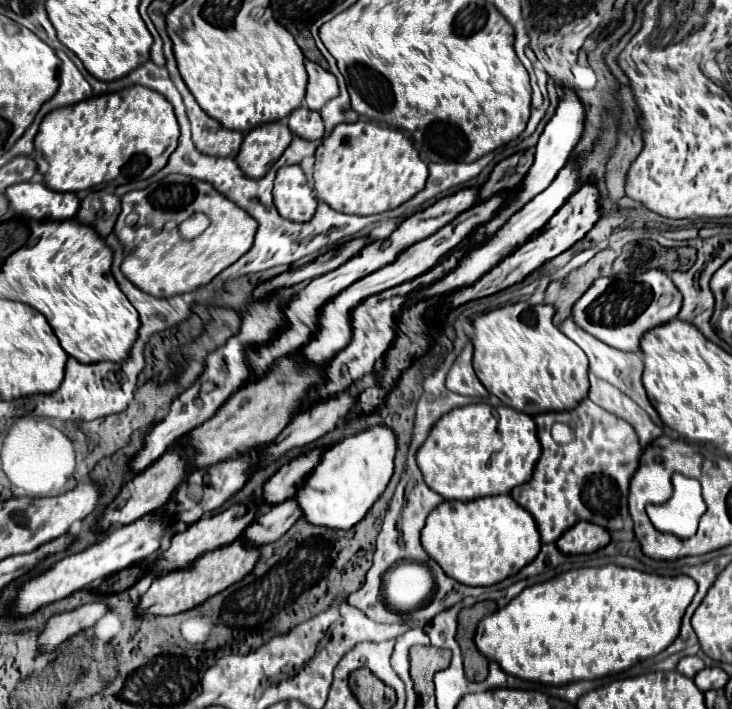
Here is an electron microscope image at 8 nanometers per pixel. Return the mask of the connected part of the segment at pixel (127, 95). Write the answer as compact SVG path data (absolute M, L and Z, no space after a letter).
M132 85L118 93L94 95L74 105L52 109L40 123L38 135L34 139L34 161L38 171L44 177L44 185L60 193L78 193L78 191L98 191L112 185L120 175L126 179L148 179L160 171L168 157L178 145L178 121L174 107L158 91Z

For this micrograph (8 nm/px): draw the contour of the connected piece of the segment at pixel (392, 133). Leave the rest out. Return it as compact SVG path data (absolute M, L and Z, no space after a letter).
M372 121L336 125L336 129L328 137L324 137L316 149L316 163L314 163L316 197L342 213L374 215L374 213L384 213L388 209L396 209L398 205L414 197L418 191L422 191L426 179L428 179L428 167L418 157L418 151L414 149L412 141L402 131L380 127Z

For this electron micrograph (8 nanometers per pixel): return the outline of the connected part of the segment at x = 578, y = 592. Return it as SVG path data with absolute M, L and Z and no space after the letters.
M618 565L574 569L552 581L526 587L506 607L484 617L478 623L474 643L484 657L496 661L506 673L520 679L540 681L546 685L596 679L608 673L624 671L632 663L664 651L678 637L682 615L694 593L696 581L684 575L660 577Z

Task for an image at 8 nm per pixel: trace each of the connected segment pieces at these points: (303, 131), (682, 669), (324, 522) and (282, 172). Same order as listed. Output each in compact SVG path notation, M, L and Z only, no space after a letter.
M298 107L298 109L294 109L290 113L288 127L290 127L290 131L294 135L304 137L308 141L324 137L324 125L322 125L320 113L318 111L310 111L306 107Z
M698 655L684 657L684 659L680 659L680 663L678 663L676 669L678 669L678 673L682 673L686 677L694 677L698 671L704 669L704 661Z
M380 425L326 449L320 463L296 491L294 499L302 509L302 519L328 529L350 529L360 523L392 477L394 453L396 435Z
M286 165L276 171L272 195L278 213L290 221L308 221L316 211L312 187L300 165Z

